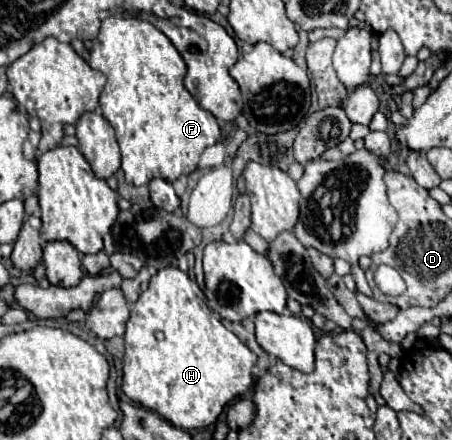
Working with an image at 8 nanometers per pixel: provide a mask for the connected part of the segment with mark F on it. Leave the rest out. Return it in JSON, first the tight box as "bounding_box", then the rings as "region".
{"bounding_box":[89,17,219,185],"region":[[[137,17],[103,19],[101,31],[93,39],[89,65],[107,77],[99,105],[117,133],[129,185],[147,185],[155,177],[173,183],[179,175],[193,173],[201,151],[219,141],[217,119],[199,107],[183,85],[187,73],[183,57],[151,23]]]}

